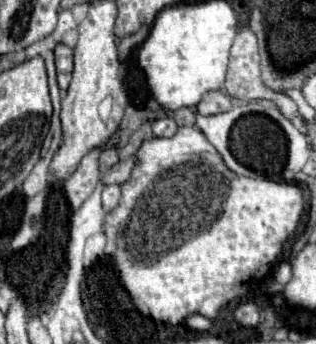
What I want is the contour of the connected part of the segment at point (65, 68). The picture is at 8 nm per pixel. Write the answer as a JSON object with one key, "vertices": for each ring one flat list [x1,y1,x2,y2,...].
{"vertices":[[57,45,55,49,55,65,57,65,57,81,61,91,67,91,71,73,73,73,73,51,67,45]]}

